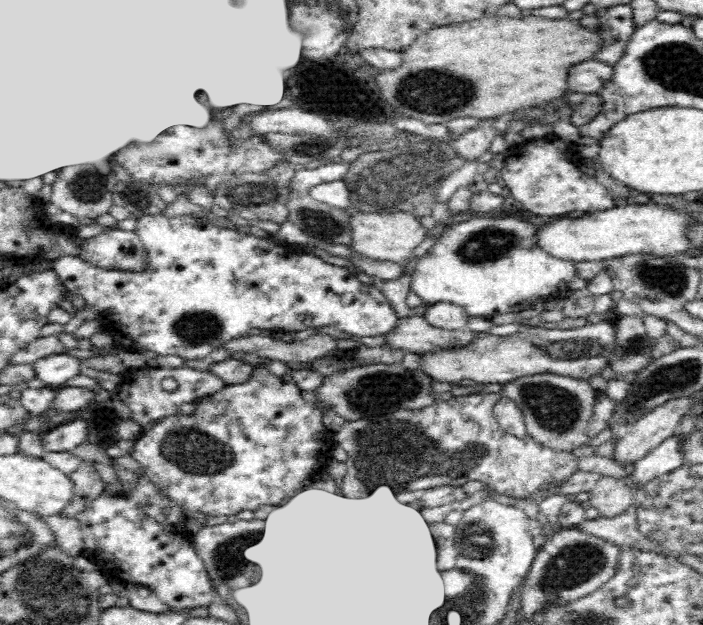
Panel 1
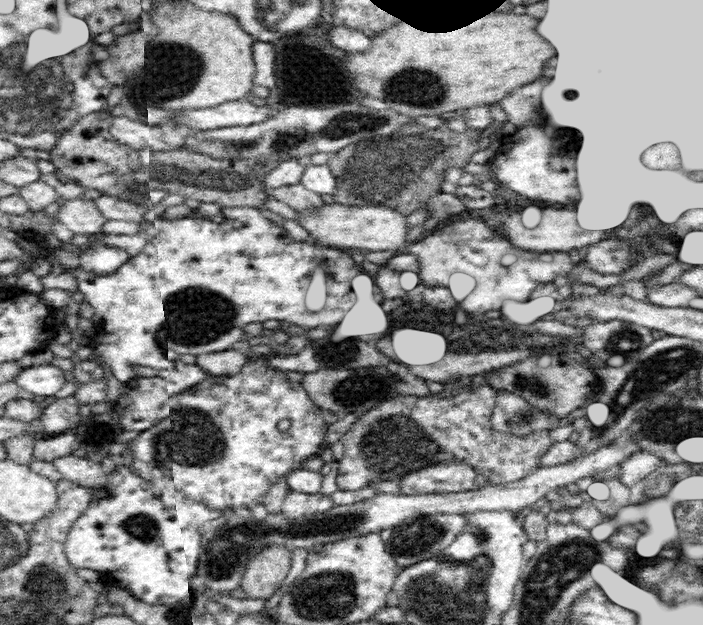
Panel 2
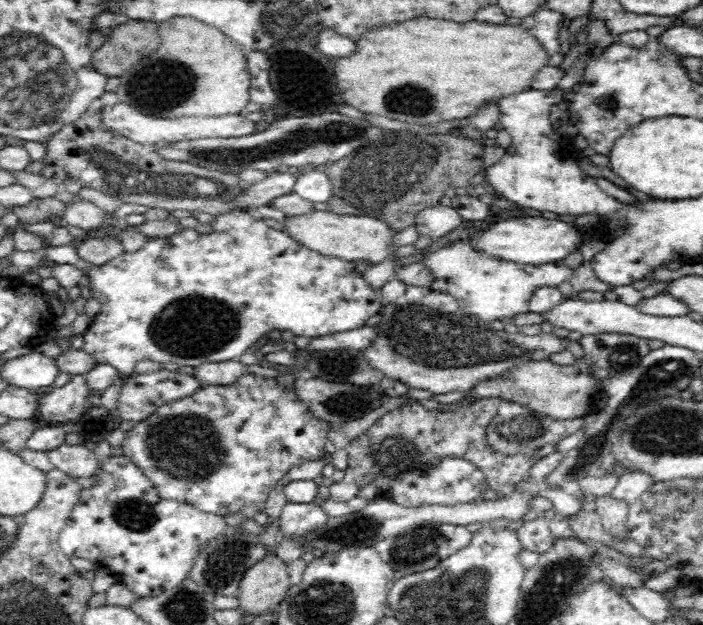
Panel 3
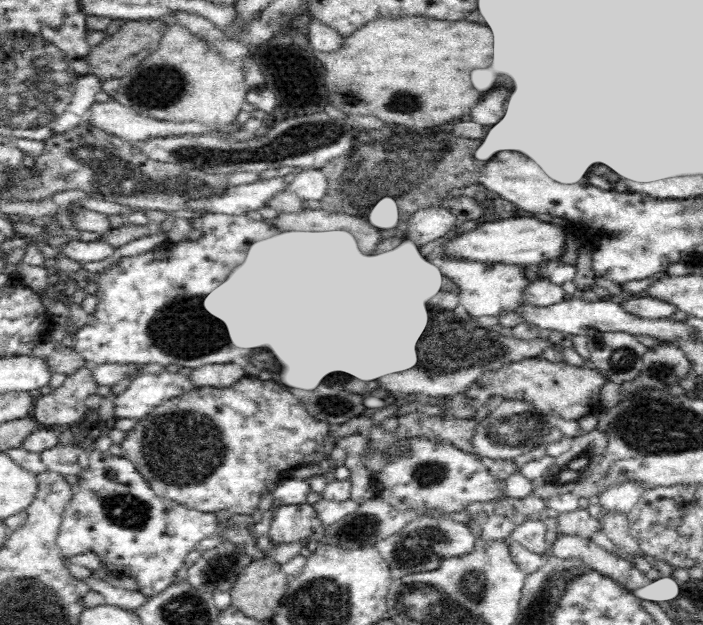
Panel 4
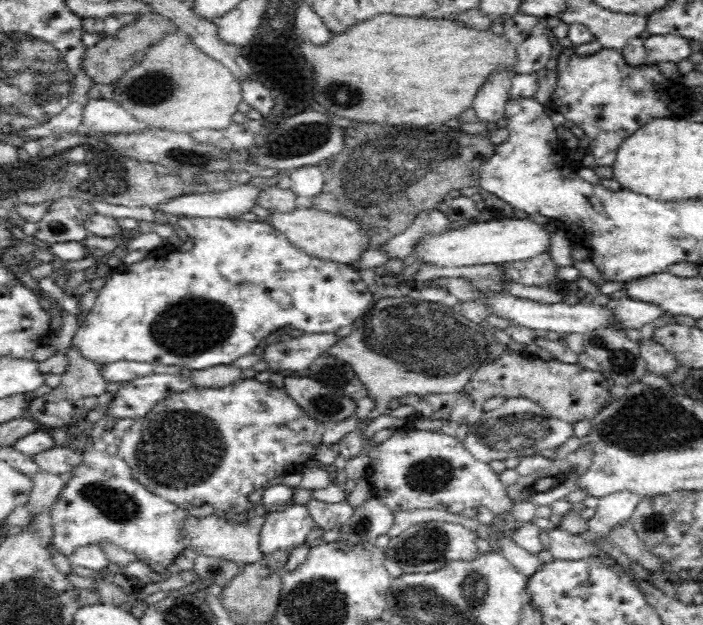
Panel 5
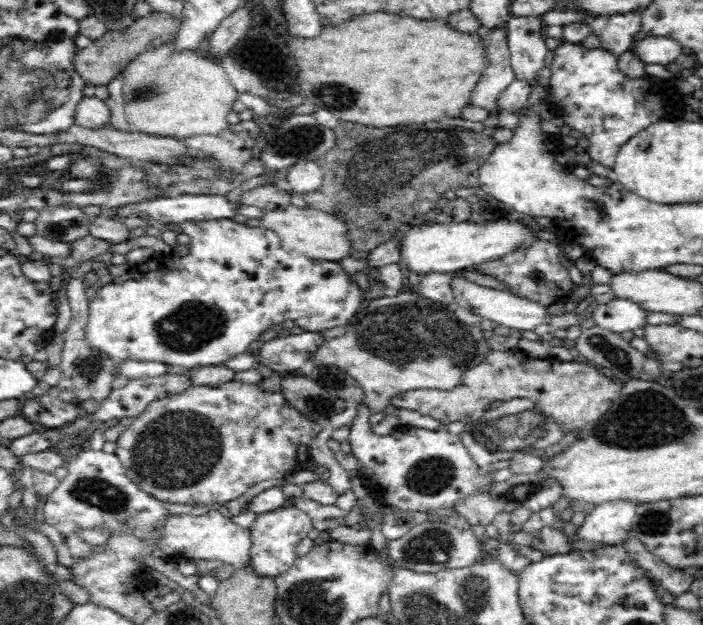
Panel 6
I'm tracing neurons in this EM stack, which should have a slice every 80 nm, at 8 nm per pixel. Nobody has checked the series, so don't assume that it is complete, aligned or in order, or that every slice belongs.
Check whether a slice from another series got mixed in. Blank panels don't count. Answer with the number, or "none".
none

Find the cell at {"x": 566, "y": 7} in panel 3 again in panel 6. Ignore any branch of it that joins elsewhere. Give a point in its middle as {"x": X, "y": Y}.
{"x": 535, "y": 1}

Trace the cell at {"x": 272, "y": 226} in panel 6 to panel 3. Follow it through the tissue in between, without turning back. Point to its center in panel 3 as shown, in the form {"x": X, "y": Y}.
{"x": 355, "y": 239}

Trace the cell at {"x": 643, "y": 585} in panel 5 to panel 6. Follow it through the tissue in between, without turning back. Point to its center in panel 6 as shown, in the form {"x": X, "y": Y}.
{"x": 681, "y": 623}

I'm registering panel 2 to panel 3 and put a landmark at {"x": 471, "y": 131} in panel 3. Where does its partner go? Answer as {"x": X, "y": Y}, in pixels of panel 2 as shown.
{"x": 470, "y": 121}

